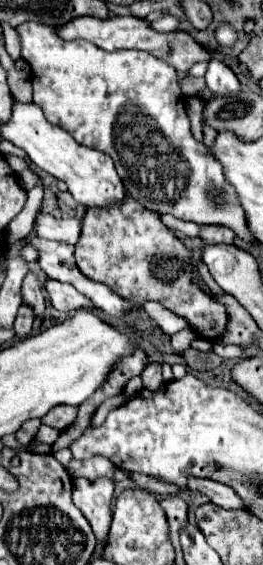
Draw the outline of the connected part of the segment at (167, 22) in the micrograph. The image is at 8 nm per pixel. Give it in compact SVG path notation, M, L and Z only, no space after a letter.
M165 16L150 23L154 30L165 33L174 31L178 24L179 21L174 16Z

